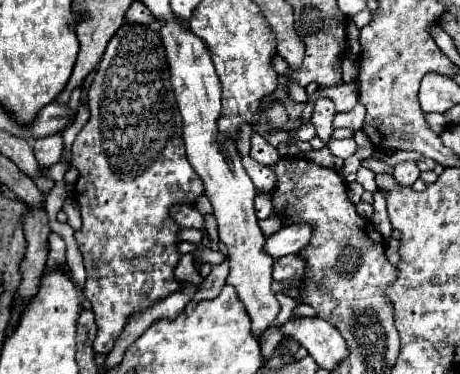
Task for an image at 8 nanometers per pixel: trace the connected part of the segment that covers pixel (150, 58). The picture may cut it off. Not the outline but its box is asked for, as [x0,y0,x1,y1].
[72,23,204,355]

